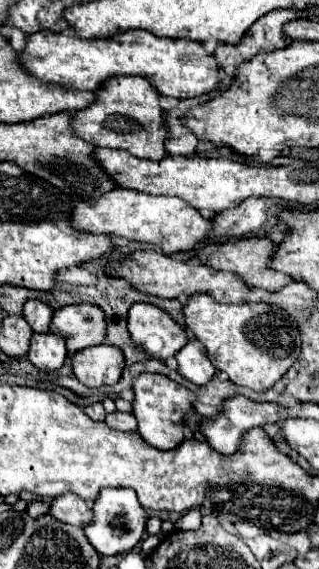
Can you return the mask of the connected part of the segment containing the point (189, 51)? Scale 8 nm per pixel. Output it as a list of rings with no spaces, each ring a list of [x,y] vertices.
[[[142,29],[118,33],[110,39],[78,39],[50,31],[32,33],[26,37],[20,63],[28,75],[40,81],[80,91],[96,91],[106,79],[116,75],[146,77],[160,95],[176,99],[198,97],[218,87],[216,59],[200,43],[190,39],[162,39]]]

